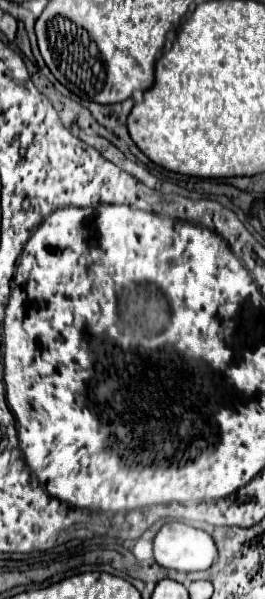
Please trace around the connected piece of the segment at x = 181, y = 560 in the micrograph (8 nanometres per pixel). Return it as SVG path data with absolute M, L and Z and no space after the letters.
M170 521L154 537L154 559L174 571L206 571L218 559L218 547L206 531Z

